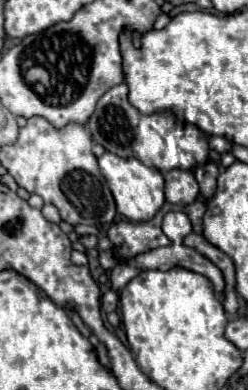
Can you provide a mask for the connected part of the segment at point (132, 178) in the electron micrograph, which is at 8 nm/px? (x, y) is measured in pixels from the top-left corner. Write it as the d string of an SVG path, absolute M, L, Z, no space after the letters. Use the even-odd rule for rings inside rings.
M105 153L103 157L99 157L99 169L101 169L103 177L107 179L107 185L109 185L111 193L113 193L113 197L115 197L117 211L121 215L125 215L129 221L145 223L145 221L153 219L153 215L165 203L163 175L155 167L147 167L145 163L141 163L135 157L121 159L121 157L113 155L113 153Z

